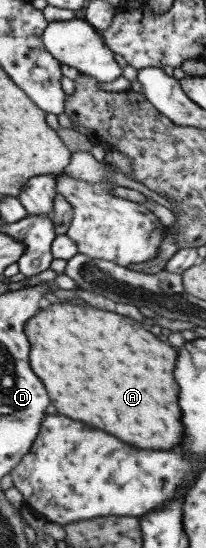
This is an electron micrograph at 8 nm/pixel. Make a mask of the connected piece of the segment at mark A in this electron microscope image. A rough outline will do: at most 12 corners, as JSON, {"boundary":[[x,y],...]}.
{"boundary":[[53,303],[24,322],[57,414],[137,448],[181,440],[175,350]]}

